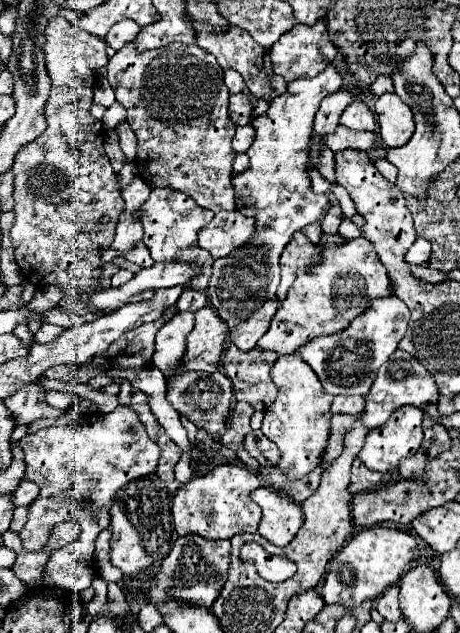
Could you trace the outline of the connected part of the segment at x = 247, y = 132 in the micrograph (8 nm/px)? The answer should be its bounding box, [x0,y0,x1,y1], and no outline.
[233,125,255,153]

